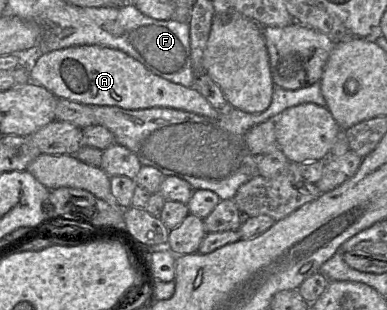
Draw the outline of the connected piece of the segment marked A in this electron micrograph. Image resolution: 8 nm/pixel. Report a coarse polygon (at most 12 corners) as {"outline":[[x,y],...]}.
{"outline":[[118,49],[43,54],[31,82],[58,99],[221,114],[196,87]]}

